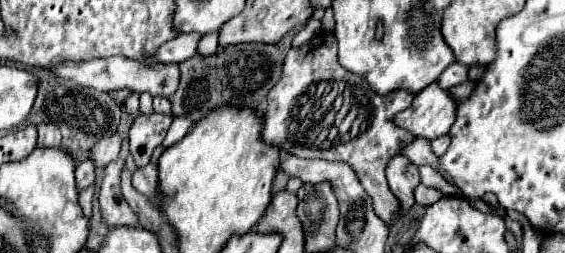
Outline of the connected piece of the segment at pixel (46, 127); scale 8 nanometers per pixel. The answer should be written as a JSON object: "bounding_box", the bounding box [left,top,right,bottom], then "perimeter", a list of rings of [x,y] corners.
{"bounding_box":[37,124,61,148],"perimeter":[[[39,124],[39,142],[37,146],[51,146],[51,148],[59,148],[61,144],[61,132],[55,124]]]}

